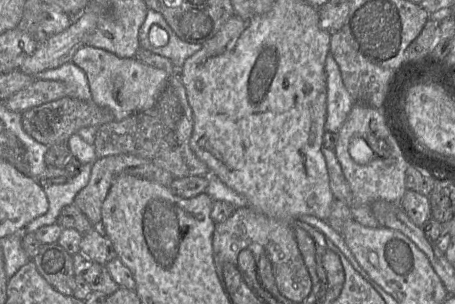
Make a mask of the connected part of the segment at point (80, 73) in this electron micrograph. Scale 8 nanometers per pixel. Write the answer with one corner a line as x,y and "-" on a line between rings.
72,61
57,68
33,75
34,79
63,82
68,88
68,96
83,101
92,101
90,87
85,72

